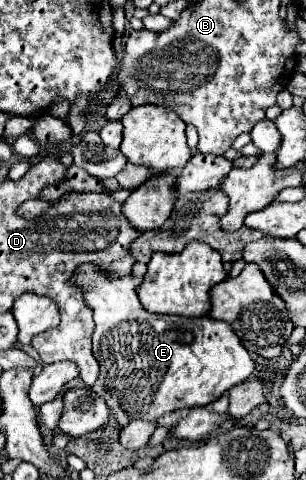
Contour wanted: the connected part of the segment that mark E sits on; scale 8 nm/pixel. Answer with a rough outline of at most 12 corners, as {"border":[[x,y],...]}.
{"border":[[80,264],[100,382],[130,418],[206,406],[254,372],[226,322],[142,308]]}

